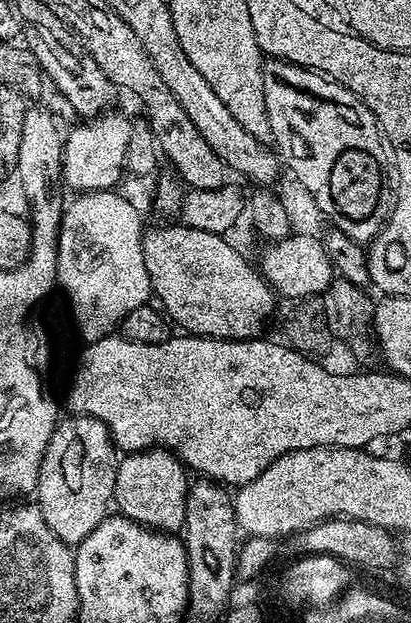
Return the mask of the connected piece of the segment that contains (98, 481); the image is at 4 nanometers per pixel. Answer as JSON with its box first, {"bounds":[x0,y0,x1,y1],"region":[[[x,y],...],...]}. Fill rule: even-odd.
{"bounds":[35,414,119,545],"region":[[[74,414],[68,418],[58,422],[45,450],[37,474],[35,505],[43,513],[43,521],[47,521],[47,529],[59,541],[76,545],[110,514],[119,451],[98,419]]]}

